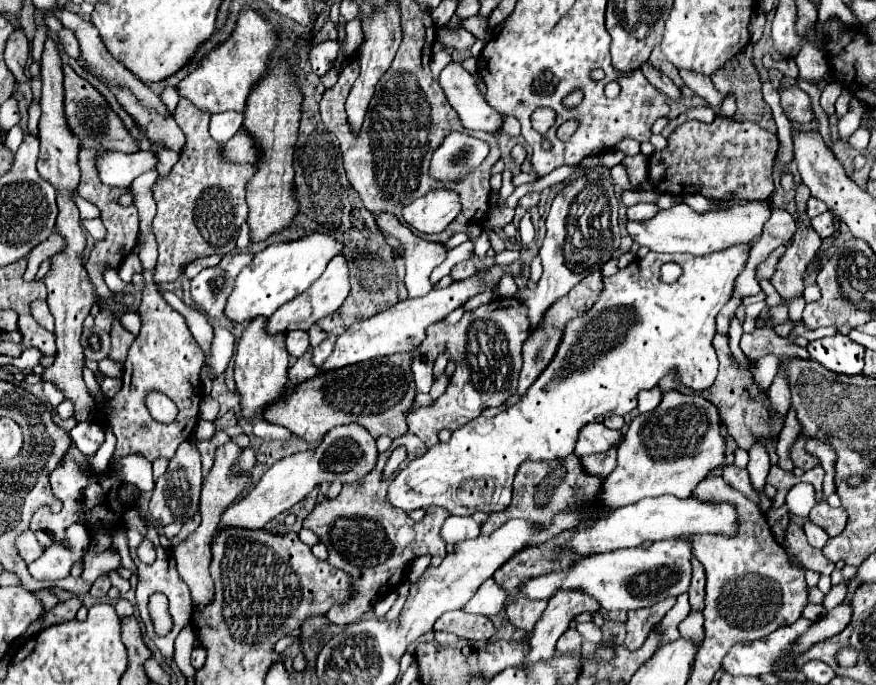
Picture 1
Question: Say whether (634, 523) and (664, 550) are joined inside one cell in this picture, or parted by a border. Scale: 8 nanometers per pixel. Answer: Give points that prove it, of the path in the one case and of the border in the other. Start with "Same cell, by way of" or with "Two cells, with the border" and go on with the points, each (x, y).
Two cells, with the border (584, 557), (598, 555), (601, 553), (606, 553), (617, 549), (640, 547), (642, 545), (647, 545), (647, 543), (664, 541), (665, 539), (688, 538)

